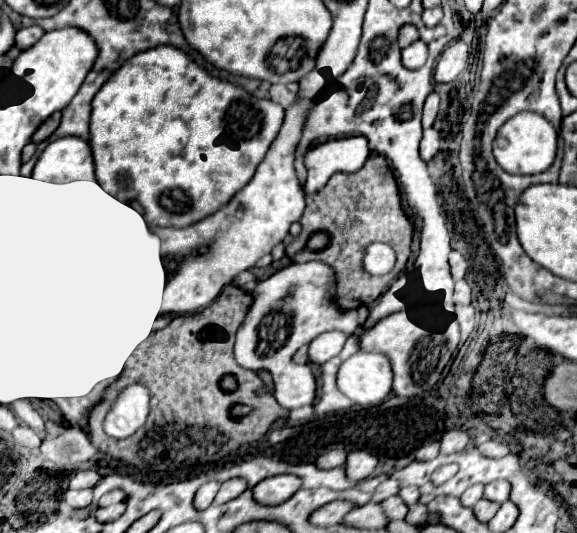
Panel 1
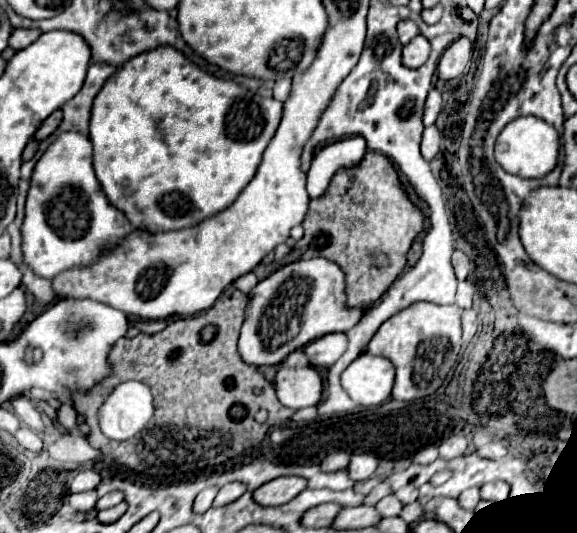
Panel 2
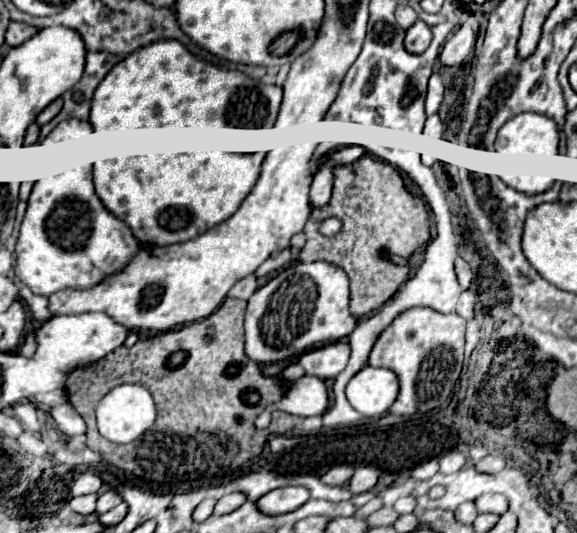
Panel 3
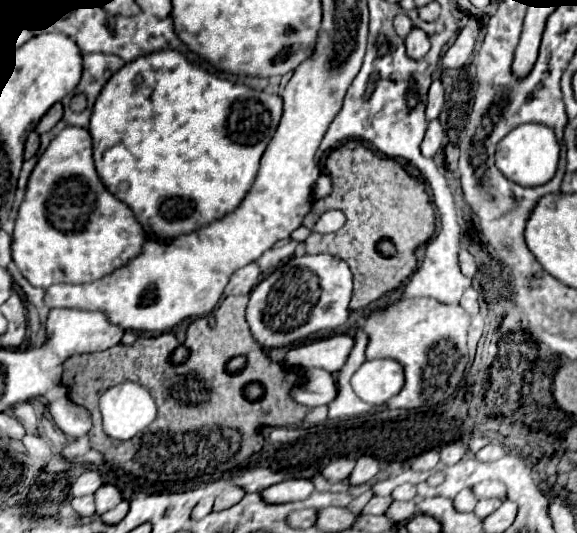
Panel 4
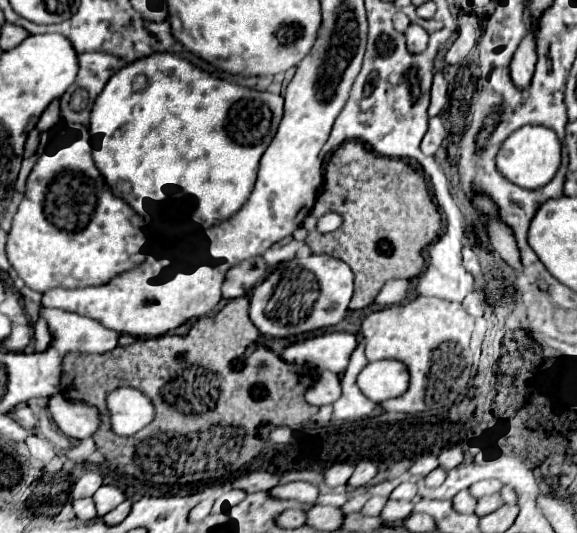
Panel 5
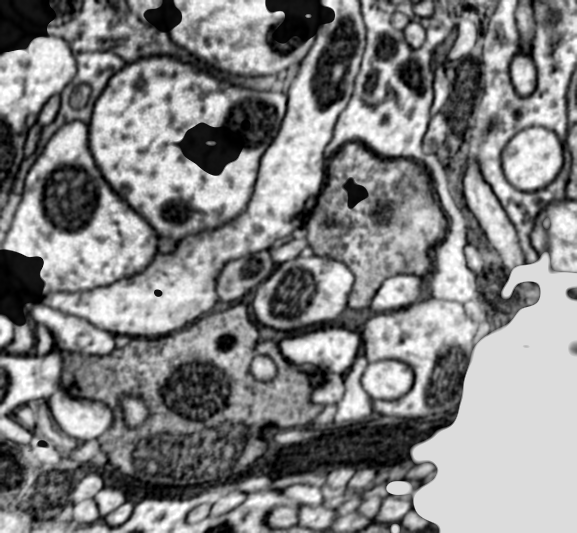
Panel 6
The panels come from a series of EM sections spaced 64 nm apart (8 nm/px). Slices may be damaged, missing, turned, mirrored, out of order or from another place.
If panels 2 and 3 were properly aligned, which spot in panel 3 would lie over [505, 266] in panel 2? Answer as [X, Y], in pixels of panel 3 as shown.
[505, 274]

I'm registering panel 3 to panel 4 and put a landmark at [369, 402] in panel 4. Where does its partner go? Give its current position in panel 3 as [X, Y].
[369, 413]

